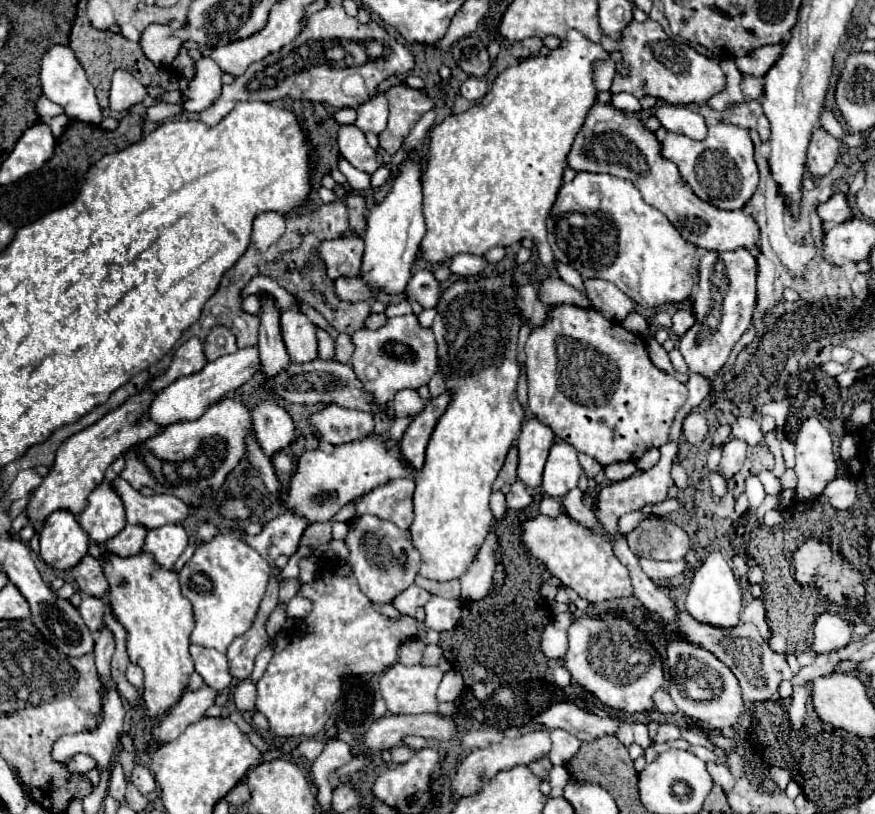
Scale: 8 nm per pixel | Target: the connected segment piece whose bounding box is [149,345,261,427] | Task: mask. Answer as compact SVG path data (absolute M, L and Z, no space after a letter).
M257 345L237 349L231 355L225 355L225 357L219 357L217 361L207 363L199 373L181 377L175 383L171 383L169 387L165 387L163 391L159 391L155 401L149 407L149 417L155 423L159 423L161 427L173 425L173 423L183 421L183 419L197 419L203 415L203 411L211 403L217 403L225 393L239 389L245 381L249 381L259 371L261 371L261 359L257 353Z

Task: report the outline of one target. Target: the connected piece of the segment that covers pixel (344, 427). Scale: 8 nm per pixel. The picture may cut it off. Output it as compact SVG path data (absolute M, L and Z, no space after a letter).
M327 405L323 411L311 415L311 423L319 429L321 437L331 445L343 445L363 439L373 433L373 413Z

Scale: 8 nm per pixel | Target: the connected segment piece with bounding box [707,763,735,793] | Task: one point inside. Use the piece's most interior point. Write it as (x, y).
(721, 775)

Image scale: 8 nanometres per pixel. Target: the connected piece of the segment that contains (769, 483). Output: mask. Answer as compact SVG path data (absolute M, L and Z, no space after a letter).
M761 471L759 473L759 479L761 479L761 483L763 483L763 487L765 487L767 493L775 495L775 493L781 491L781 481L771 471Z

